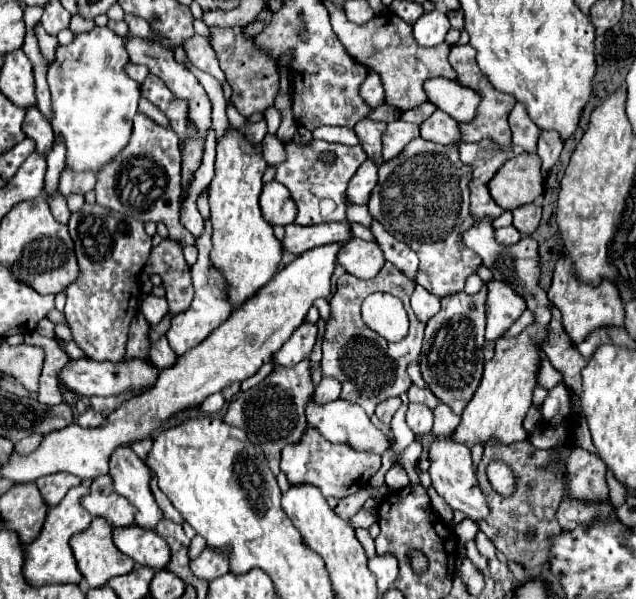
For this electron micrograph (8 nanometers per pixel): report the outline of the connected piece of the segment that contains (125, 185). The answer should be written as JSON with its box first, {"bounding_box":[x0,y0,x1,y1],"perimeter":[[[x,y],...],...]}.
{"bounding_box":[95,112,195,246],"perimeter":[[[137,112],[133,120],[133,134],[129,144],[97,172],[95,184],[97,202],[127,216],[147,222],[147,206],[161,206],[157,222],[165,222],[173,242],[185,246],[195,244],[195,236],[179,224],[179,196],[181,196],[181,150],[175,132],[159,126],[145,114]]]}

